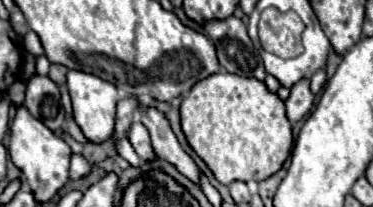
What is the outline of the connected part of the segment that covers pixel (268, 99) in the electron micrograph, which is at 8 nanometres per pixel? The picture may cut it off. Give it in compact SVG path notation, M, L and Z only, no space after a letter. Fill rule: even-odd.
M215 72L191 88L191 92L181 102L181 128L191 148L221 184L231 184L233 180L261 182L279 172L293 148L293 134L285 116L285 102L275 92L269 92L265 82L229 72Z

